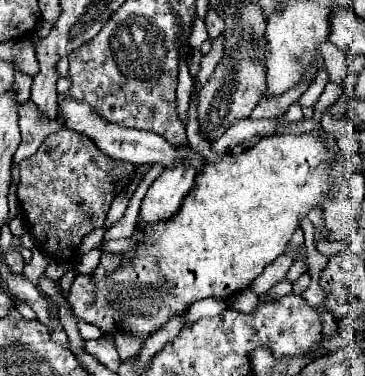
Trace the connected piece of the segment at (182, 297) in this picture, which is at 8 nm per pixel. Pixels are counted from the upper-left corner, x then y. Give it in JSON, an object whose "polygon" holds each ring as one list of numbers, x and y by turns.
{"polygon":[[196,102,190,104,188,108,188,128,186,128,186,134,188,134,188,142,192,148,200,150,206,158,208,158,208,164,204,166,202,174,196,178,192,190,186,194,184,198,184,206,180,208,180,212,170,218,170,222,158,222,156,226,144,226,144,232,142,232,142,238,138,240,138,248,136,248,136,258,132,260,130,266,122,266,120,270,116,270,110,278,104,278,102,282,94,284,90,282,90,276,76,276,72,288,70,288,70,294,68,294,68,300,70,300,70,306,74,308,76,316,98,326,100,330,104,332,114,332,114,330,126,330,126,332,132,332,136,338,146,338,148,334,152,334,154,330,158,330,170,316,186,310,192,302,196,300,202,300,202,298,208,298,208,296,228,296,236,290,242,290,246,286,250,286,250,282,270,264,274,262,280,254,286,252,286,246,292,238,292,234,296,232,296,228,300,228,300,222,302,218,306,218,310,214,310,210,318,208,318,210,324,210,324,204,328,204,332,200,332,190,334,190,334,182,332,182,332,162,336,160,336,150,326,146,326,140,318,134,300,134,300,136,268,136,268,138,260,138,252,148,248,148,246,152,240,152,240,154,226,154,226,156,216,156,212,154,210,150,210,142,204,140,200,134,198,134,198,120,196,120]]}

